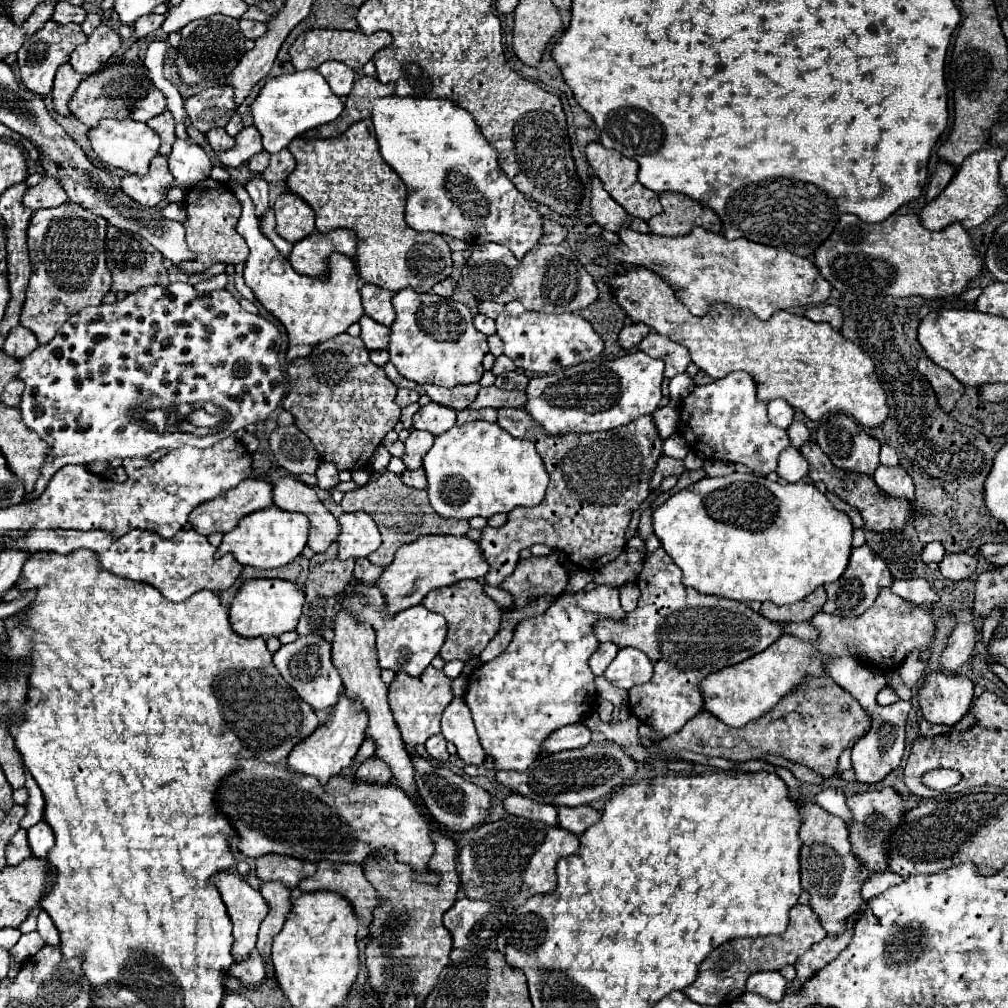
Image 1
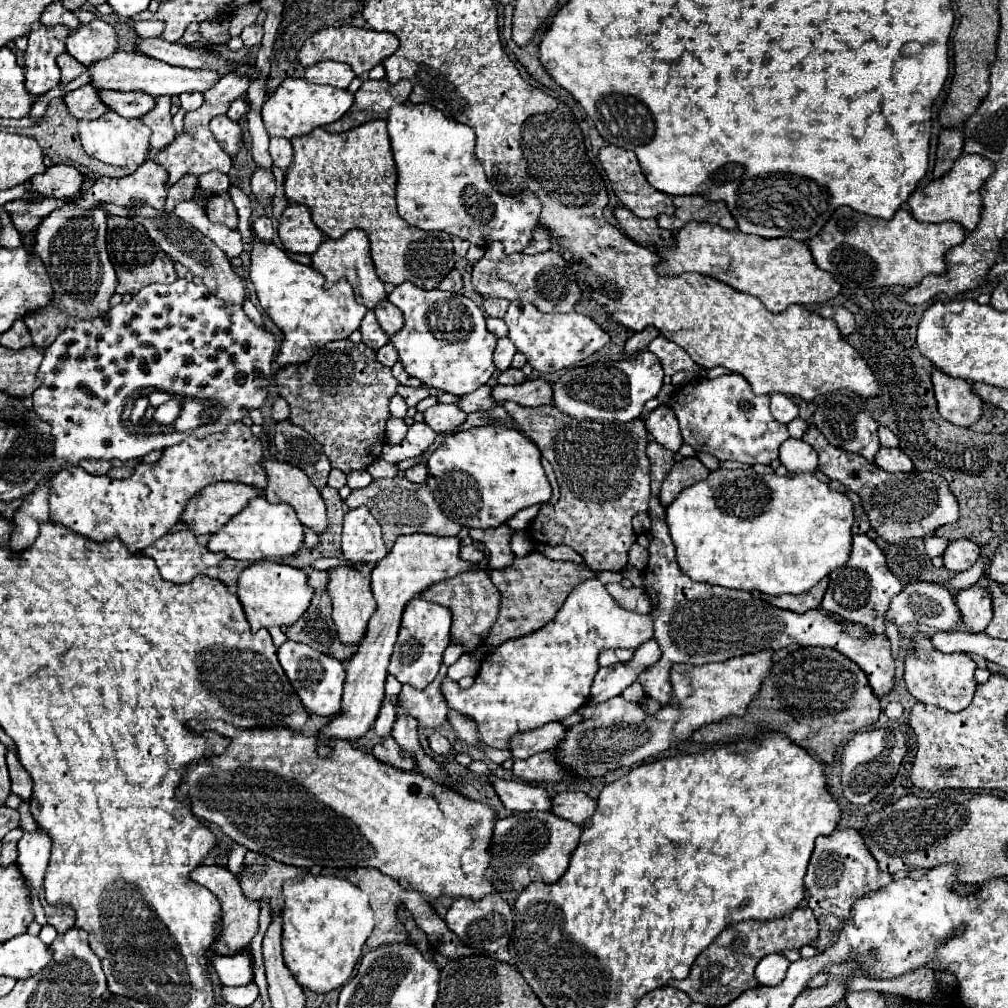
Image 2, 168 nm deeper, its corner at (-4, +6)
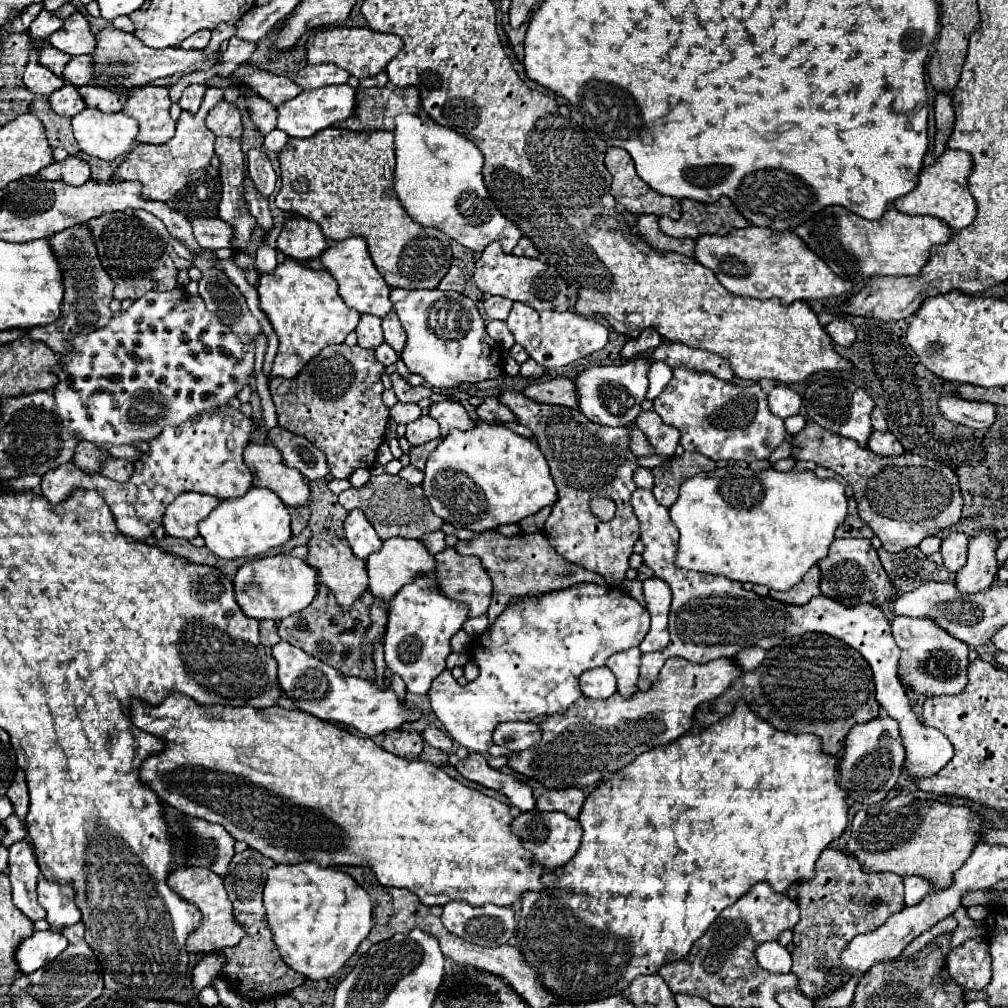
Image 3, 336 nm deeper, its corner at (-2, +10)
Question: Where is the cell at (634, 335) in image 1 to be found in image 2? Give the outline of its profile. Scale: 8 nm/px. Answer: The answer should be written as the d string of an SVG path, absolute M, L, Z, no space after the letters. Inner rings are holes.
M646 327L644 331L634 333L634 335L628 337L628 341L626 341L626 353L628 353L628 355L634 355L634 353L638 353L638 351L644 351L654 337L658 337L658 329L654 329L654 327Z

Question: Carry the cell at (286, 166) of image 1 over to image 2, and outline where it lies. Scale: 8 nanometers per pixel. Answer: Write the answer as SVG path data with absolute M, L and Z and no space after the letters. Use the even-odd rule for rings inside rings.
M272 137L272 139L270 139L270 155L272 155L274 167L286 171L286 169L290 167L290 163L292 163L292 157L294 157L292 143L290 143L288 139Z

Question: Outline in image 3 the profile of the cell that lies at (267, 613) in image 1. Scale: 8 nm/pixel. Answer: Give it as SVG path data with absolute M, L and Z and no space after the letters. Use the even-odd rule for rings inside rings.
M274 555L246 561L234 577L234 593L240 609L252 619L280 621L306 609L318 593L318 571L292 555Z

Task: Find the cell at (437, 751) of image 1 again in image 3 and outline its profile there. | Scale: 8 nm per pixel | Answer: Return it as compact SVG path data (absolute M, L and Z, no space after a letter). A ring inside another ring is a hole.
M428 725L422 735L424 735L426 743L432 745L432 747L438 747L442 751L448 751L452 747L452 739L444 731L440 731L438 727L434 727L434 725Z

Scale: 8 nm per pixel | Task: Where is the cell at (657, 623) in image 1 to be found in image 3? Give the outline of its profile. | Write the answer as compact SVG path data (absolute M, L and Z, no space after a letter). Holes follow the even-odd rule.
M636 489L632 493L630 503L640 523L640 541L644 543L642 559L654 571L656 577L664 579L672 587L670 643L662 651L642 655L640 675L644 679L654 681L664 661L668 661L670 657L684 657L692 663L704 663L720 657L732 657L744 647L758 645L762 649L772 649L774 645L780 645L780 641L784 641L786 637L804 635L808 631L826 633L860 651L860 655L870 663L876 683L876 699L882 705L882 709L900 725L900 737L906 747L904 769L910 781L916 783L920 777L936 775L952 759L952 743L944 737L944 733L940 733L934 727L926 727L910 707L906 687L898 679L900 649L892 639L890 621L886 619L880 607L846 607L824 595L812 597L806 605L796 607L774 601L770 597L760 597L754 591L746 591L742 583L730 581L720 575L684 571L674 565L678 529L672 523L668 509L654 499L650 489Z

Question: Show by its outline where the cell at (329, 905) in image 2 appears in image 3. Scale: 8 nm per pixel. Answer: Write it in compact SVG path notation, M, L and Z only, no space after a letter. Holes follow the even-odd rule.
M302 861L294 865L280 863L268 869L268 879L264 885L264 907L268 927L284 963L308 979L332 977L356 953L360 941L364 941L372 929L372 901L368 893L350 875L330 867L324 869L314 861Z

